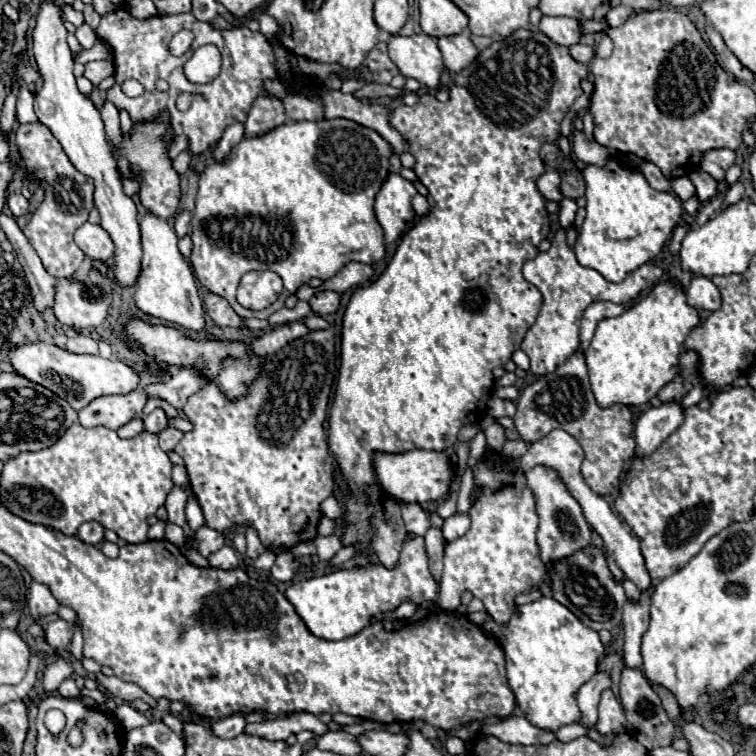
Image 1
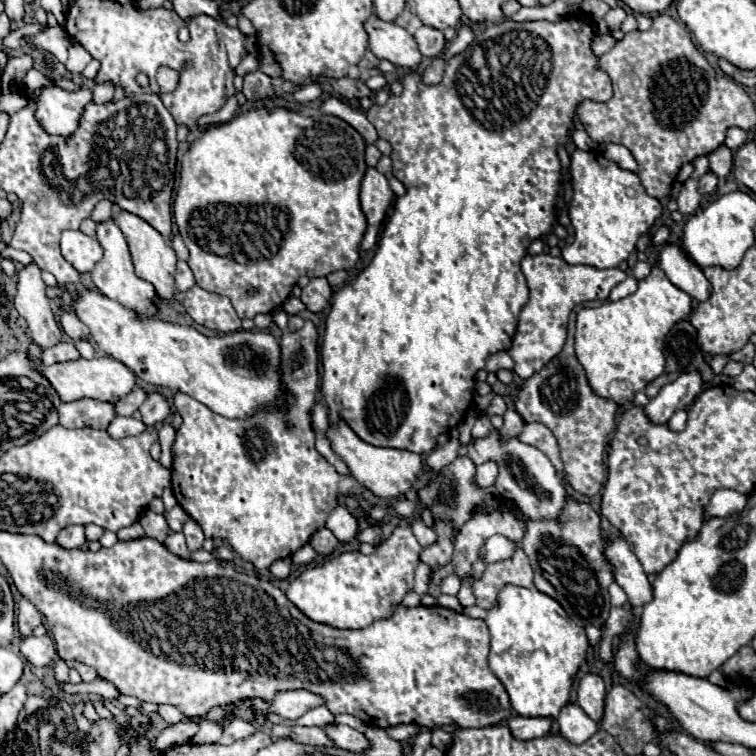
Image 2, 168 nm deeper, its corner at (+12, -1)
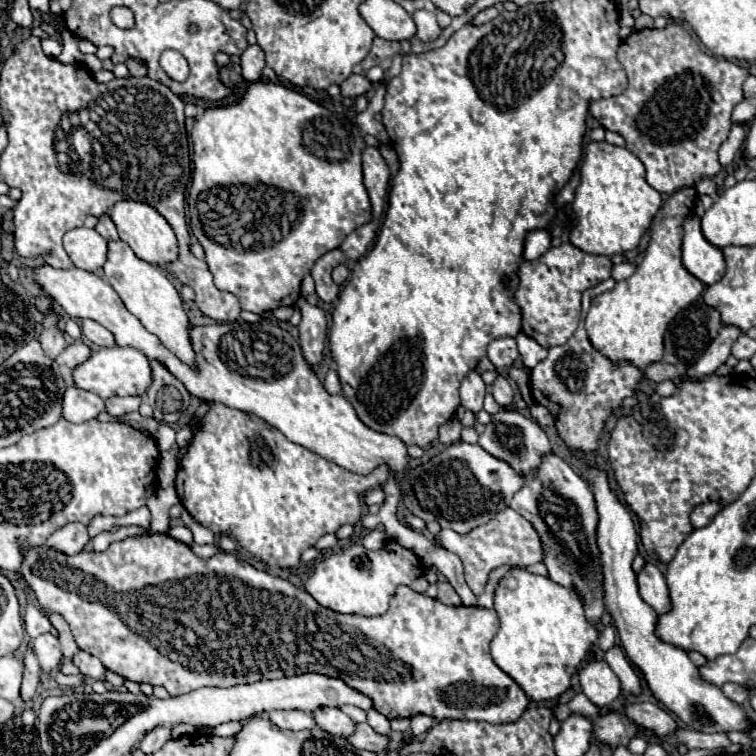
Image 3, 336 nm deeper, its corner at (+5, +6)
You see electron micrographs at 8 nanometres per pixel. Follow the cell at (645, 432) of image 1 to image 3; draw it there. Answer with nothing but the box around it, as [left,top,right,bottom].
[687,327,739,379]

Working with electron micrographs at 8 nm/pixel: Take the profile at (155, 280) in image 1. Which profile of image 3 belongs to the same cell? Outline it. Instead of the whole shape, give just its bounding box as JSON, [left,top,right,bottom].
[109,201,179,267]

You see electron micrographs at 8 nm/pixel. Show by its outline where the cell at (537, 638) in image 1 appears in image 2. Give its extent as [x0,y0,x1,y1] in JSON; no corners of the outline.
[486,586,588,718]

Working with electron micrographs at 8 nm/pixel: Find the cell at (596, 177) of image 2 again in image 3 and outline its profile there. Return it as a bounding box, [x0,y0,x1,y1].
[571,141,663,257]

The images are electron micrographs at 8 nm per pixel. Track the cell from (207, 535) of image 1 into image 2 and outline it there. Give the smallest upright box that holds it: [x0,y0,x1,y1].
[182,518,204,550]

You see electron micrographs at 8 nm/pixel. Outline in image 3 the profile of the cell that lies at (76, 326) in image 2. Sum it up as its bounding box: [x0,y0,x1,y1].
[81,319,115,347]

